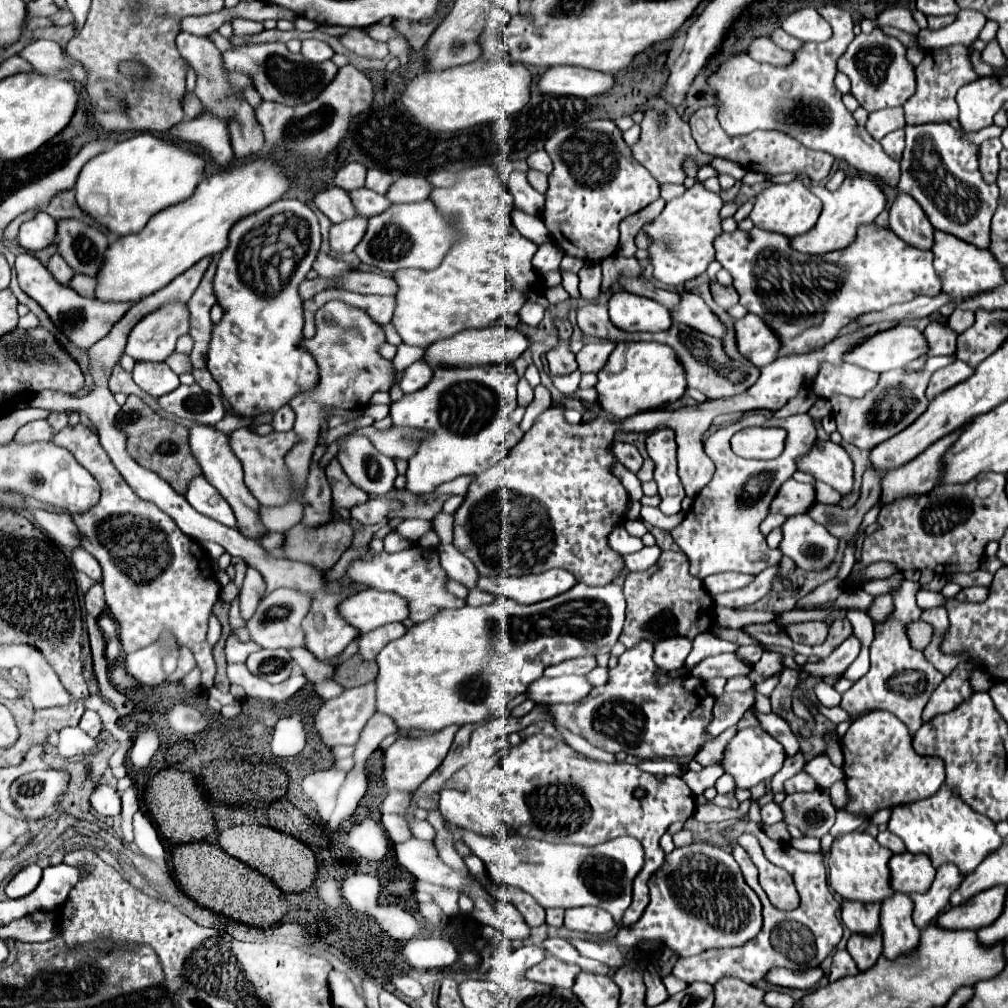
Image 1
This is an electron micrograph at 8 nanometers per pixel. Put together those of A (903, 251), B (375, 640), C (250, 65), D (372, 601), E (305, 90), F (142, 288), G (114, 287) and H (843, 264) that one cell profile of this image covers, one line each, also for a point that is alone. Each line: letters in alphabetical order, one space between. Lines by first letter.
A H
B
C E
D
F G

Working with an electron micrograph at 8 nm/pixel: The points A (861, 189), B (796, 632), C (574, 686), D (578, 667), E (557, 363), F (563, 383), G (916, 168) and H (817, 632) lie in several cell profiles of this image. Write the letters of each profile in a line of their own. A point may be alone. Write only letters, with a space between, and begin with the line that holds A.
A
B H
C
D
E
F
G

